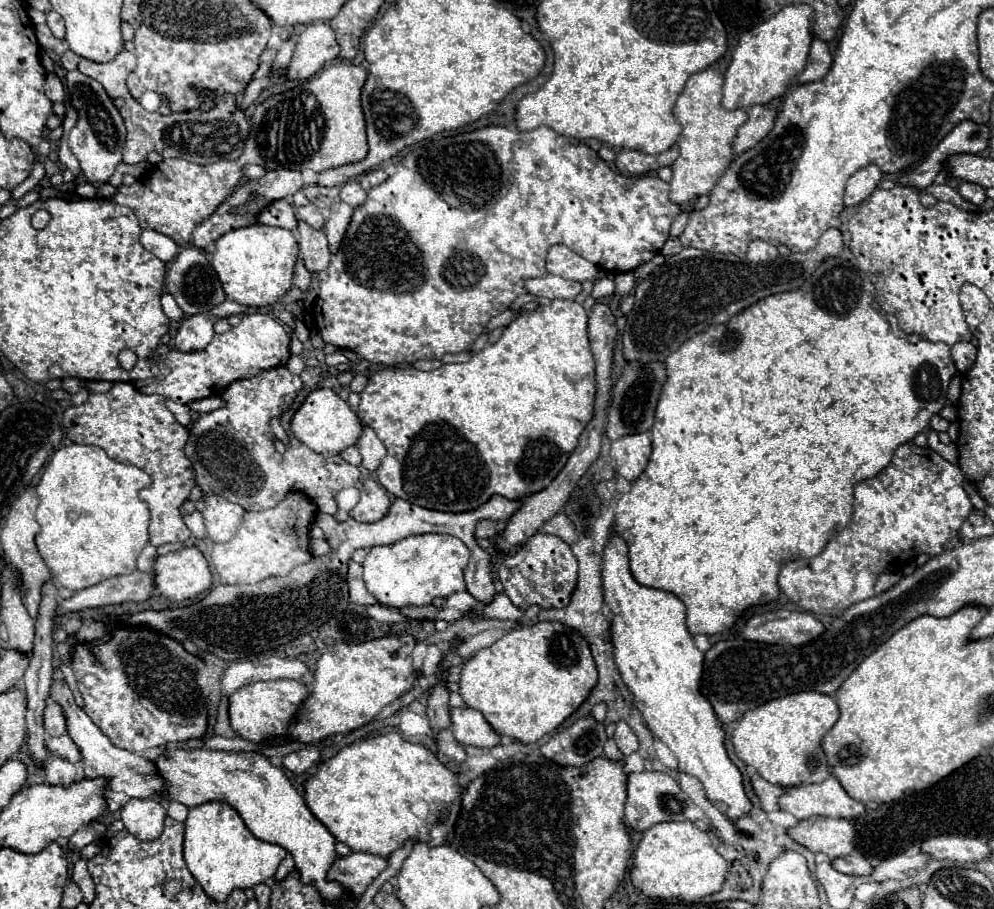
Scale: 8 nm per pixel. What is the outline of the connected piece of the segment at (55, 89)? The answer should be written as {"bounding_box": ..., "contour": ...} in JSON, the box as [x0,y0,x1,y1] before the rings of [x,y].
{"bounding_box":[45,74,63,102],"contour":[[[47,74],[47,82],[45,82],[45,96],[51,102],[63,102],[63,84],[57,78],[57,74]]]}

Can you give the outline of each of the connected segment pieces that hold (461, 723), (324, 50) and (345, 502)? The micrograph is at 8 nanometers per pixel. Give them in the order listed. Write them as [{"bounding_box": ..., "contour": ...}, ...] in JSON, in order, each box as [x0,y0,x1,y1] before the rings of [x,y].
[{"bounding_box":[451,708,499,748],"contour":[[[451,708],[451,722],[455,738],[465,746],[493,748],[499,744],[499,734],[489,726],[479,710]]]},{"bounding_box":[287,22,339,80],"contour":[[[327,22],[307,24],[297,38],[295,54],[287,66],[289,80],[307,80],[315,76],[327,62],[339,56],[335,32]]]},{"bounding_box":[335,488,359,520],"contour":[[[345,488],[335,496],[335,500],[337,500],[337,508],[339,508],[335,518],[337,520],[347,520],[349,510],[359,502],[359,490],[357,488]]]}]

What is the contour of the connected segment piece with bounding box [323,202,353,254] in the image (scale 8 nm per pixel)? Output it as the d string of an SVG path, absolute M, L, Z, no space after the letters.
M337 202L331 206L329 210L329 218L325 222L325 234L327 234L327 240L329 240L329 248L331 248L331 254L337 252L343 236L345 236L345 230L351 222L351 216L353 216L353 208L345 202Z

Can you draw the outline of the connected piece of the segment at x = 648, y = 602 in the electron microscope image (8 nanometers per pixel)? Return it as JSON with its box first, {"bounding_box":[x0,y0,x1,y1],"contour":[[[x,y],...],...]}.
{"bounding_box":[603,533,752,822],"contour":[[[612,533],[605,550],[603,550],[603,592],[605,604],[613,612],[611,620],[611,638],[615,646],[615,666],[635,696],[635,706],[647,722],[649,730],[667,744],[679,760],[679,772],[699,778],[705,786],[705,794],[709,800],[723,802],[727,806],[729,820],[735,822],[741,816],[749,814],[752,804],[743,788],[741,770],[729,760],[725,750],[725,730],[719,726],[713,706],[699,692],[701,676],[703,676],[703,652],[695,648],[693,636],[685,626],[685,604],[671,592],[647,588],[635,582],[629,570],[628,547],[625,541]]]}

